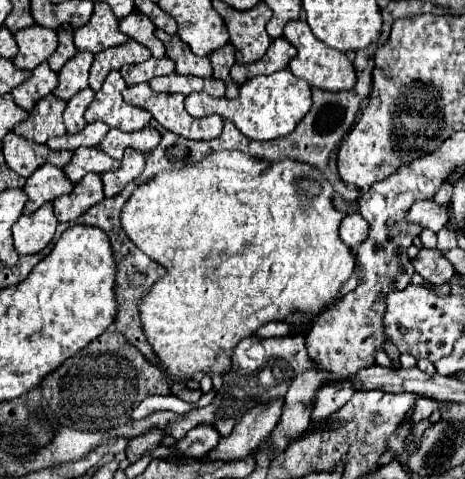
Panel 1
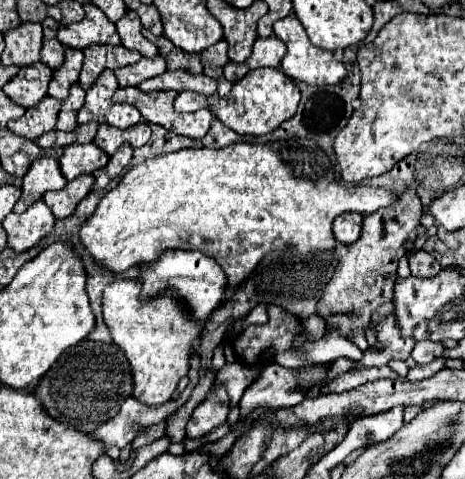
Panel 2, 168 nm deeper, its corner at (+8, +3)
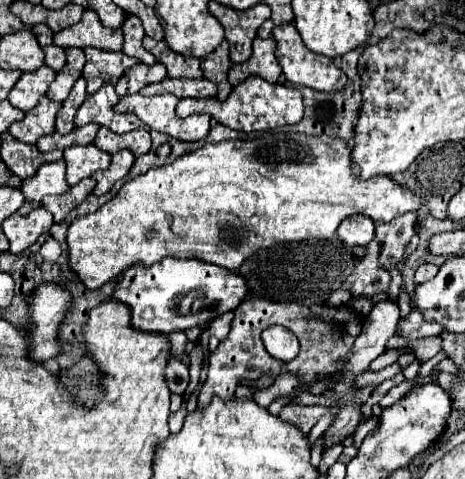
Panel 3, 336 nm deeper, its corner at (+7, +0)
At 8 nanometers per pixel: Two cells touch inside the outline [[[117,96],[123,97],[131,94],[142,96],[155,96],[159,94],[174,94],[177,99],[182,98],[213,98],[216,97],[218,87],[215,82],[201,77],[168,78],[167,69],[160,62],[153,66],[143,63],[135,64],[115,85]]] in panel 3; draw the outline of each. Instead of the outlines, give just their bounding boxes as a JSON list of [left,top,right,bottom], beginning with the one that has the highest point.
[[115,62,168,96],[138,77,218,99]]

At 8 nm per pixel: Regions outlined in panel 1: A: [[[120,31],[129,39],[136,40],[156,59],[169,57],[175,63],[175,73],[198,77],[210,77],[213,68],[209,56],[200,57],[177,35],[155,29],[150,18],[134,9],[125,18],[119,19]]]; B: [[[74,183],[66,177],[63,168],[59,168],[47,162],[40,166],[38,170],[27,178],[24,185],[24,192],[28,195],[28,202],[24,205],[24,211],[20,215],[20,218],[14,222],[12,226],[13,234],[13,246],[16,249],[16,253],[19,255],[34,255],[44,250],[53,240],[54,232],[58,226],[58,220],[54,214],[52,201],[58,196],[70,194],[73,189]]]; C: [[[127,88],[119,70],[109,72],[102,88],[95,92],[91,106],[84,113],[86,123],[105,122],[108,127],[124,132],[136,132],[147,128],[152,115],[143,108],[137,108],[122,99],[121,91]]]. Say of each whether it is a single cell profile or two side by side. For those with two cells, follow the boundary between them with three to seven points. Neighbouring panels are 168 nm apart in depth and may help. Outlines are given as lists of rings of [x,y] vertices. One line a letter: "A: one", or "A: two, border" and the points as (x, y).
A: two, border (155, 29), (153, 34), (162, 43), (165, 56)
B: two, border (50, 202), (46, 201), (31, 213), (23, 213)
C: one

